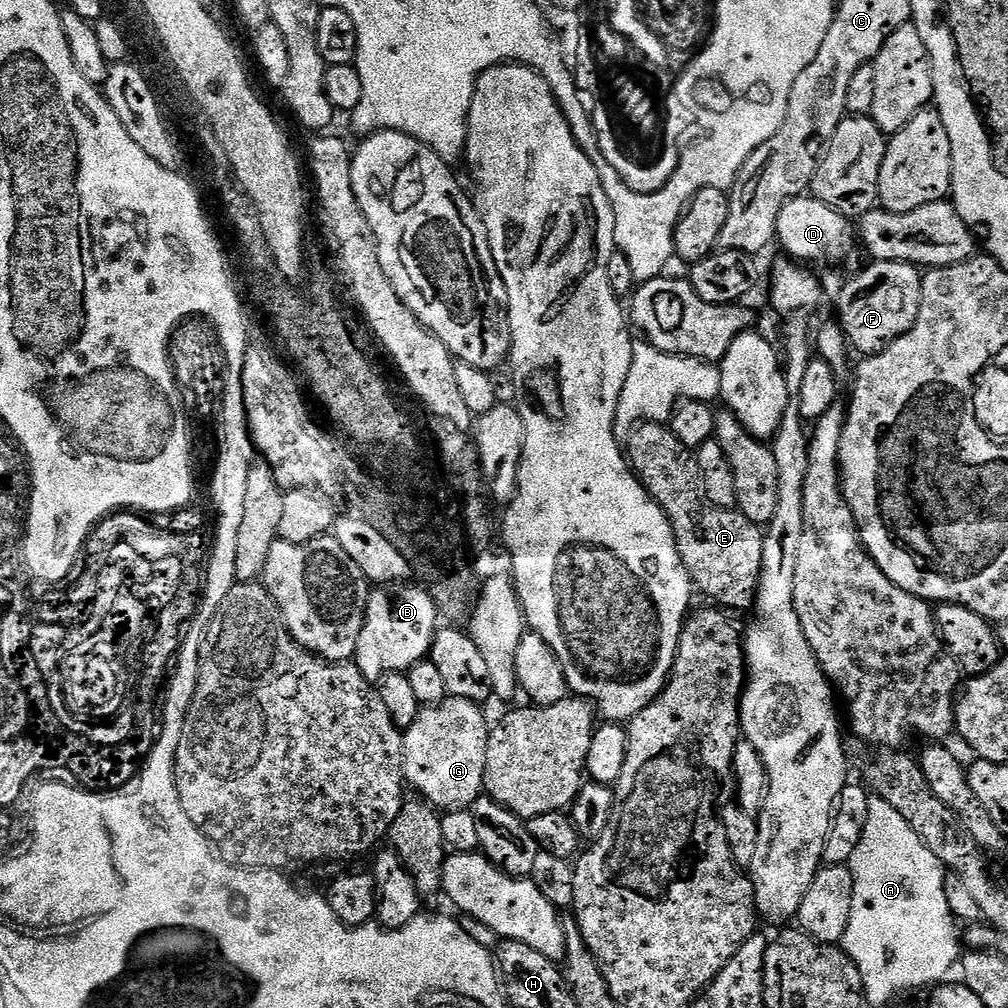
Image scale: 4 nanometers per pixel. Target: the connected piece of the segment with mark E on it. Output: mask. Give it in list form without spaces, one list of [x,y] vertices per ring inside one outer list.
[[[645,422],[633,428],[626,436],[626,455],[630,467],[640,479],[640,483],[651,494],[652,499],[659,504],[660,509],[668,515],[668,521],[672,523],[672,533],[676,536],[680,557],[693,585],[699,591],[701,588],[712,599],[709,601],[715,602],[725,609],[751,609],[755,605],[757,593],[760,591],[760,575],[764,566],[765,533],[762,531],[761,525],[755,524],[738,510],[706,506],[700,486],[698,462],[693,449],[680,442],[673,434],[671,427]]]

